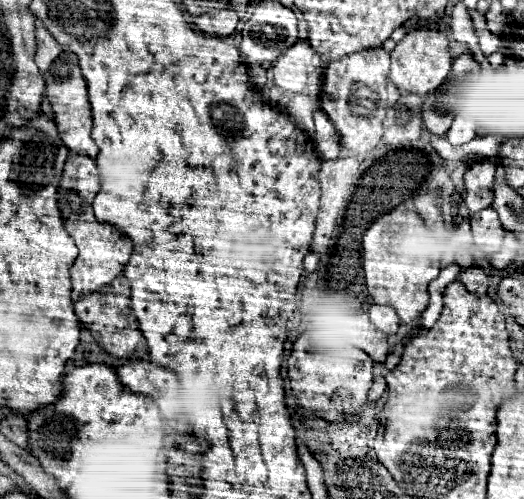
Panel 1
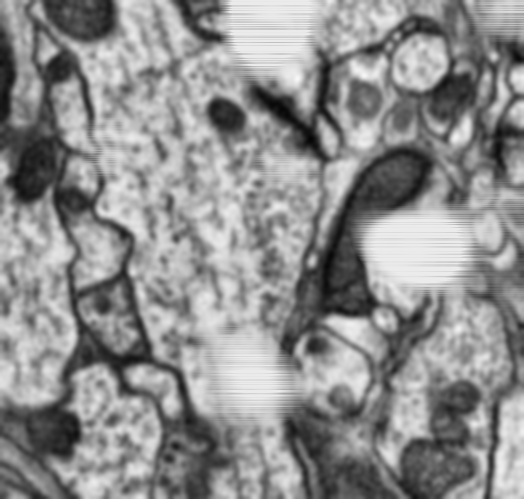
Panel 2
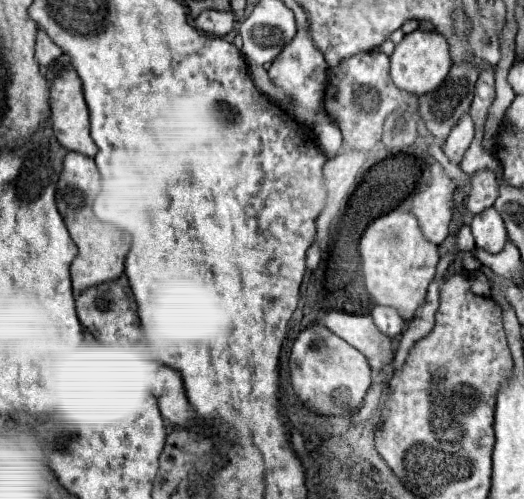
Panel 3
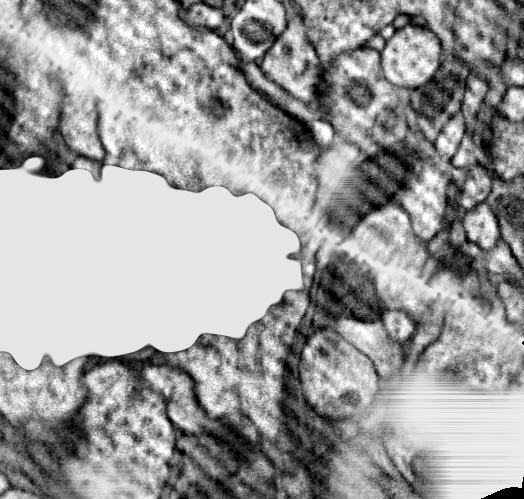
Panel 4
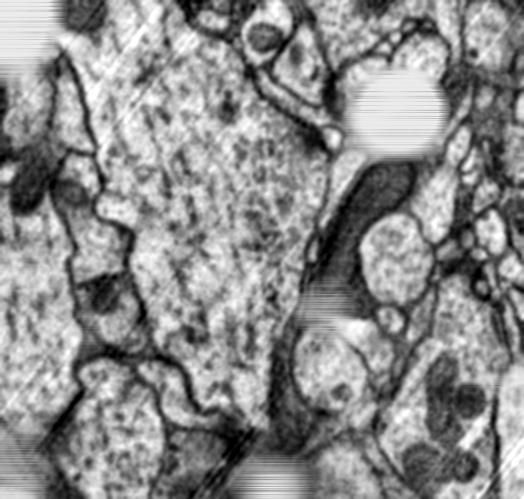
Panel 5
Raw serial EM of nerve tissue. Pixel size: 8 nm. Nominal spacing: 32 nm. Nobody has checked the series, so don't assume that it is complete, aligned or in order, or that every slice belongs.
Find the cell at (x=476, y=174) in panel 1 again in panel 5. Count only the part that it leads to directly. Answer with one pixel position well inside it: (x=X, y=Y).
(x=488, y=192)

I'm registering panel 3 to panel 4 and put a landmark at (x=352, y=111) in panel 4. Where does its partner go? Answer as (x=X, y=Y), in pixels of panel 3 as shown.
(x=361, y=116)

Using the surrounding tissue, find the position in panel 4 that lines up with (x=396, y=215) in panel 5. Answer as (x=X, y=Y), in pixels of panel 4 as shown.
(x=387, y=210)

